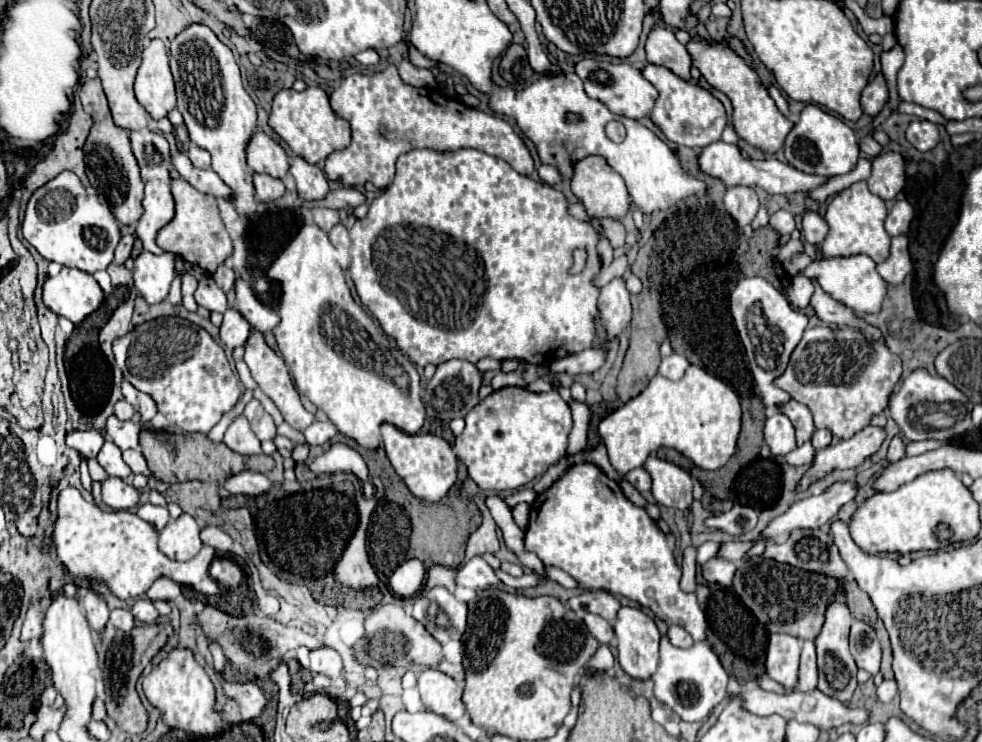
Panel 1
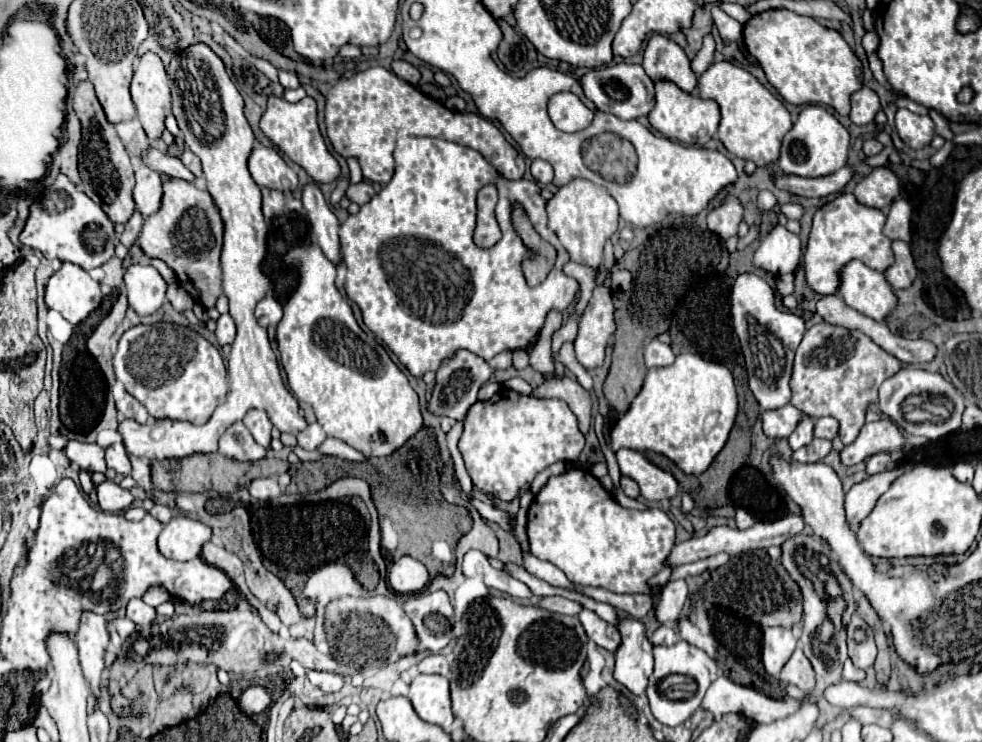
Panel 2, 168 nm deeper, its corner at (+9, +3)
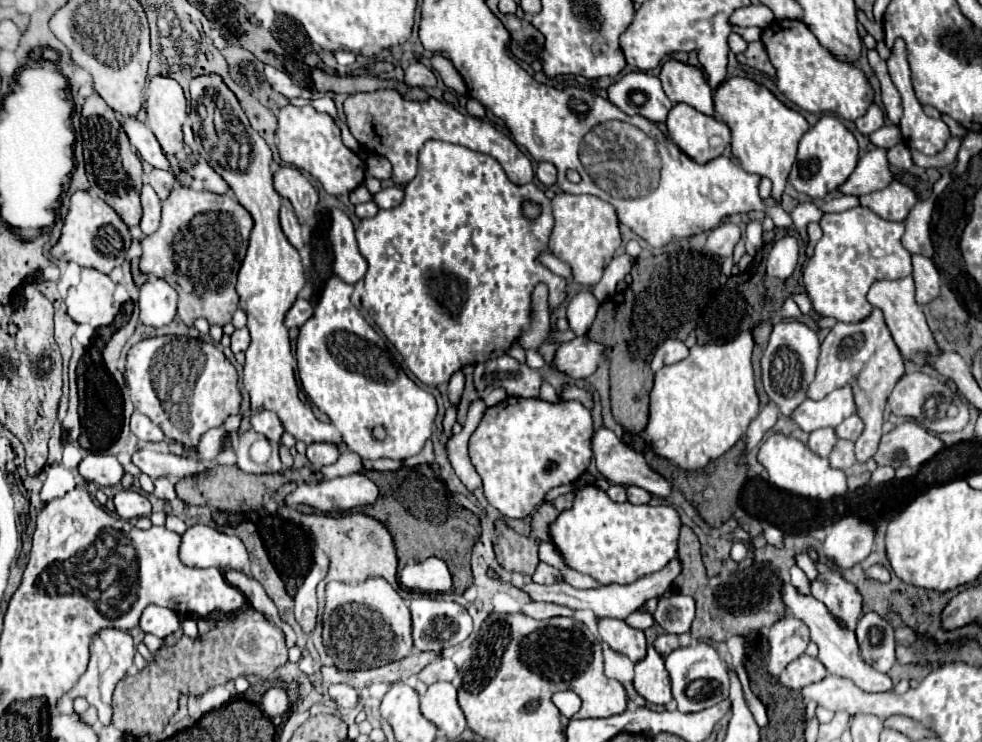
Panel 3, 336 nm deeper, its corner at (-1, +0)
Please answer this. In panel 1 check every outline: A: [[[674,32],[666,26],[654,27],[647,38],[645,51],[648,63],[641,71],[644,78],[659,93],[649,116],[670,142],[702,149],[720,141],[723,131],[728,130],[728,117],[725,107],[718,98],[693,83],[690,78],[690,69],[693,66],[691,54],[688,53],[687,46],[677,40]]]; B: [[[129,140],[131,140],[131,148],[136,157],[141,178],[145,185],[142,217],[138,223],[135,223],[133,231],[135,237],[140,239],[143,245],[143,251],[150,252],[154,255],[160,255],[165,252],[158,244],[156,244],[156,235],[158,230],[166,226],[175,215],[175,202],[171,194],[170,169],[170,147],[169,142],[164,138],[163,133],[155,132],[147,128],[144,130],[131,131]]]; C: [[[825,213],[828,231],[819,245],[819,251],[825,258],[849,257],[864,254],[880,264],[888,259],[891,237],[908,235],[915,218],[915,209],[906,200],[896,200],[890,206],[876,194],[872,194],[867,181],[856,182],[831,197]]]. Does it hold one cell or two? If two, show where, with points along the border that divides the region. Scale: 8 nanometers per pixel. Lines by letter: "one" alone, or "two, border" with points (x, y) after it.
A: two, border (648, 63), (663, 65), (680, 77), (692, 82)
B: one
C: two, border (888, 207), (884, 228), (890, 237)

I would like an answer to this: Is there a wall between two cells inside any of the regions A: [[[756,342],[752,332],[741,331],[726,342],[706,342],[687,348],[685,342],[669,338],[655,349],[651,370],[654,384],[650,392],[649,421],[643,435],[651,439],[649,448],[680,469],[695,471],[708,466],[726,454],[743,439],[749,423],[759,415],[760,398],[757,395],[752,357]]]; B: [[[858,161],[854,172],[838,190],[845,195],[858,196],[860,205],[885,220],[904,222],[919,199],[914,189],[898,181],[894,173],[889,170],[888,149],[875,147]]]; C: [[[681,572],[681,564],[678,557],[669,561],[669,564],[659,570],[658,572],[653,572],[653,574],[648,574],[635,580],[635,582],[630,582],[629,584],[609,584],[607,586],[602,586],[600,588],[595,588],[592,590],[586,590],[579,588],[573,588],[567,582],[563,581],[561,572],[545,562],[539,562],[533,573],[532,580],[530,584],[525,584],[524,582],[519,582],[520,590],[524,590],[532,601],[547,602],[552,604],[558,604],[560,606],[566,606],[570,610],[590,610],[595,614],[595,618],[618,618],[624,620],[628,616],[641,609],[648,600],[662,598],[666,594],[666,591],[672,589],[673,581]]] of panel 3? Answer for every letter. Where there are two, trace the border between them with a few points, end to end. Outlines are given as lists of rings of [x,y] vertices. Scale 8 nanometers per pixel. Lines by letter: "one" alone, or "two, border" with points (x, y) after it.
A: two, border (690, 349), (684, 358), (663, 365), (654, 373)
B: two, border (895, 178), (885, 187), (869, 193), (863, 193), (859, 197)
C: two, border (533, 581), (542, 584), (562, 581)

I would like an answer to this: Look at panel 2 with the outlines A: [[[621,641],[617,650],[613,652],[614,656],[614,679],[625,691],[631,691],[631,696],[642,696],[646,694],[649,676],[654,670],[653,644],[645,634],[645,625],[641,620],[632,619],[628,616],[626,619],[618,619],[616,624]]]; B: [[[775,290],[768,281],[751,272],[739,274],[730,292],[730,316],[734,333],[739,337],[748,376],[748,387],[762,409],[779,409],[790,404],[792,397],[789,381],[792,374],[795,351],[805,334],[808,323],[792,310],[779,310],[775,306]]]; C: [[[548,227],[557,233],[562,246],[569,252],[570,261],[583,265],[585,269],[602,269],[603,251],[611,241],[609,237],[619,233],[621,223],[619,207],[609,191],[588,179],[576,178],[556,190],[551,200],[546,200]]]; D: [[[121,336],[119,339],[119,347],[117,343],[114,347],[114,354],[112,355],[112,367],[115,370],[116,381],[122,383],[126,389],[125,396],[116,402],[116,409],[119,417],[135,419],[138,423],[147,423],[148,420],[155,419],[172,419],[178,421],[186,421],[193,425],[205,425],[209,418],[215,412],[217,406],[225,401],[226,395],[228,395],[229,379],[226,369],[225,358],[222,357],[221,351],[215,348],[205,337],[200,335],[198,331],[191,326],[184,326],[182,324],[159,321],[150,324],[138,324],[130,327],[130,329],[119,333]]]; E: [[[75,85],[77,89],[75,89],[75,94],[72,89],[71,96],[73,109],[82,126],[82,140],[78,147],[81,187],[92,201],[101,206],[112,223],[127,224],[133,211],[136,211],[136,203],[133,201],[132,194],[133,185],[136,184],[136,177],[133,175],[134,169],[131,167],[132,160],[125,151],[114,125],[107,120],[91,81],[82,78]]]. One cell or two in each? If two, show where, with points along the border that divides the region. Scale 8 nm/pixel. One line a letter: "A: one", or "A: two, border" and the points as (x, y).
A: one
B: one
C: one
D: two, border (126, 392), (128, 391), (144, 407), (151, 418)
E: one

